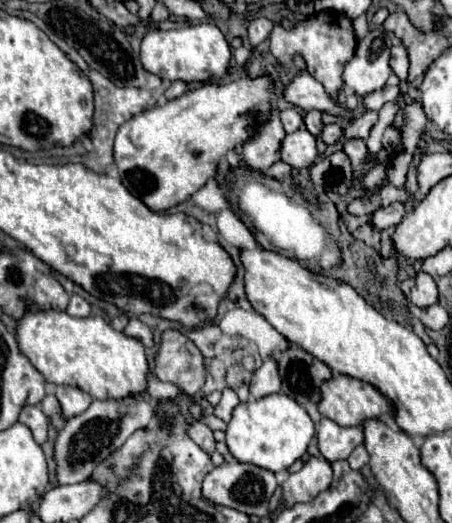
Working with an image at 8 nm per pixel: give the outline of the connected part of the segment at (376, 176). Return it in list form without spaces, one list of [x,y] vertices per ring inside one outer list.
[[[381,165],[381,167],[375,167],[373,171],[369,171],[369,175],[365,175],[361,187],[363,187],[363,189],[379,187],[379,185],[385,181],[385,171],[387,171],[387,167],[383,167],[383,165]]]

